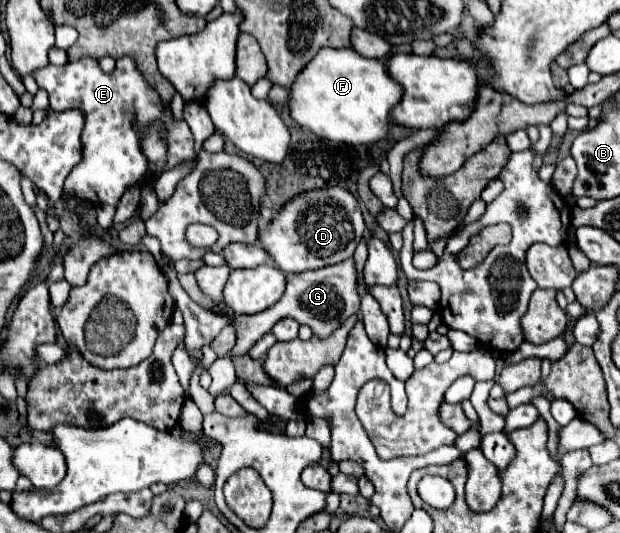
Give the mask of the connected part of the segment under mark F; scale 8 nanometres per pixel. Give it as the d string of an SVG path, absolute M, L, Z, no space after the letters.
M323 48L299 72L291 92L291 116L313 134L345 144L375 144L387 138L391 110L401 102L403 86L393 80L385 62L369 60L351 48Z

